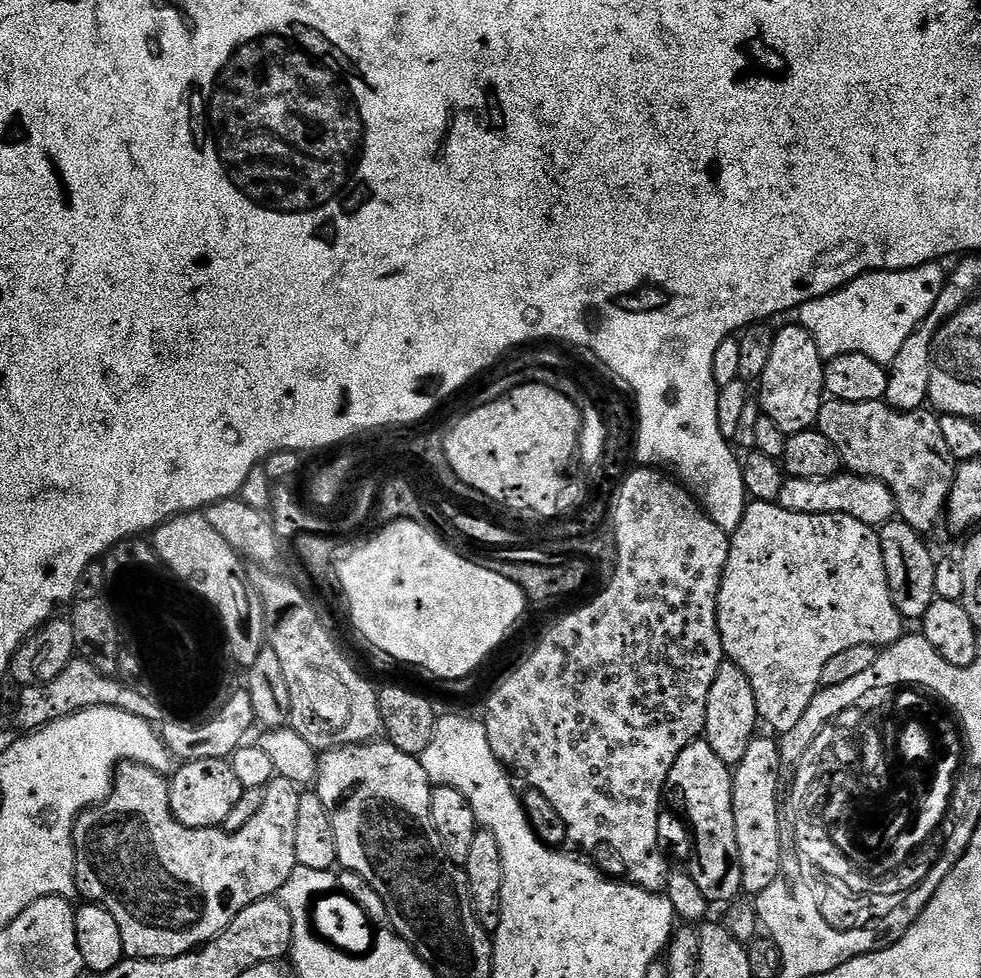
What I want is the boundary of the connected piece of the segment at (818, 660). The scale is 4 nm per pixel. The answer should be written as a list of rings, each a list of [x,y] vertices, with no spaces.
[[[761,500],[749,503],[744,510],[744,517],[738,530],[731,533],[726,558],[726,570],[722,574],[720,593],[718,594],[718,630],[722,638],[724,655],[746,678],[750,678],[750,690],[754,690],[756,714],[761,721],[764,720],[776,731],[782,734],[790,730],[806,714],[810,702],[820,691],[822,670],[826,670],[826,662],[830,658],[842,654],[842,650],[850,650],[853,646],[870,646],[883,650],[888,645],[898,642],[906,632],[906,621],[894,606],[890,598],[890,586],[886,578],[886,566],[882,562],[882,546],[880,534],[869,524],[858,522],[858,518],[850,518],[846,514],[794,514],[790,510],[781,508],[779,503],[767,504]]]

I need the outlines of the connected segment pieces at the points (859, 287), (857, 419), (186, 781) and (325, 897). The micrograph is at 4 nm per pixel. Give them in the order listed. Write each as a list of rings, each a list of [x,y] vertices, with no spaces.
[[[933,262],[901,272],[866,272],[831,296],[801,304],[798,309],[798,323],[814,338],[825,361],[838,358],[842,354],[866,354],[866,358],[874,358],[874,362],[890,366],[894,358],[898,358],[902,342],[906,342],[906,338],[914,334],[916,327],[930,314],[934,302],[938,302],[938,294],[942,294],[946,283],[945,269],[940,267],[939,263]]]
[[[828,398],[820,408],[815,427],[822,434],[826,434],[830,442],[834,442],[840,455],[841,465],[851,475],[877,480],[892,491],[893,496],[896,497],[896,511],[899,519],[914,526],[914,530],[922,534],[928,534],[939,520],[941,523],[948,507],[948,495],[956,477],[958,461],[950,454],[950,449],[942,439],[940,416],[935,411],[899,412],[884,400],[842,402]]]
[[[218,758],[183,761],[171,773],[168,789],[170,790],[170,810],[178,823],[187,828],[221,827],[246,791],[242,782],[238,782],[234,774],[231,759],[219,760]]]
[[[337,877],[336,888],[320,888],[320,892],[312,892],[308,896],[308,908],[304,908],[308,916],[308,932],[316,944],[324,944],[328,952],[336,952],[336,956],[344,956],[349,960],[366,960],[375,955],[378,947],[384,946],[388,936],[397,936],[391,927],[382,920],[373,919],[367,908],[351,896],[343,881]]]

